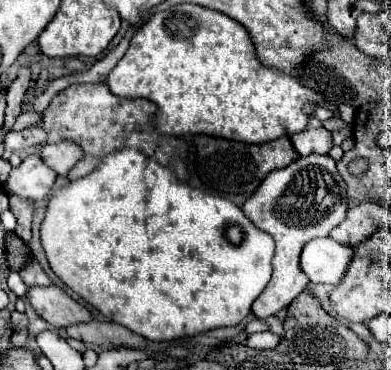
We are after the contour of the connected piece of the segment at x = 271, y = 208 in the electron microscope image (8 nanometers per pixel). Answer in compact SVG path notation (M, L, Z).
M330 155L298 157L292 165L272 171L242 209L244 215L260 231L272 235L276 243L272 279L252 305L252 313L258 319L268 319L288 307L306 289L308 277L300 267L300 253L308 241L316 237L328 237L328 233L344 221L348 211L346 183Z

